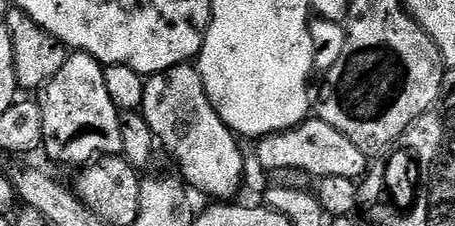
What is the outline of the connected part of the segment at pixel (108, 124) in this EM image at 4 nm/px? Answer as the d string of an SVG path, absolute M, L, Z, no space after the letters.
M71 52L64 67L42 86L36 100L42 120L42 149L52 160L81 167L97 158L122 153L120 111L112 103L104 84L104 66L92 55Z

